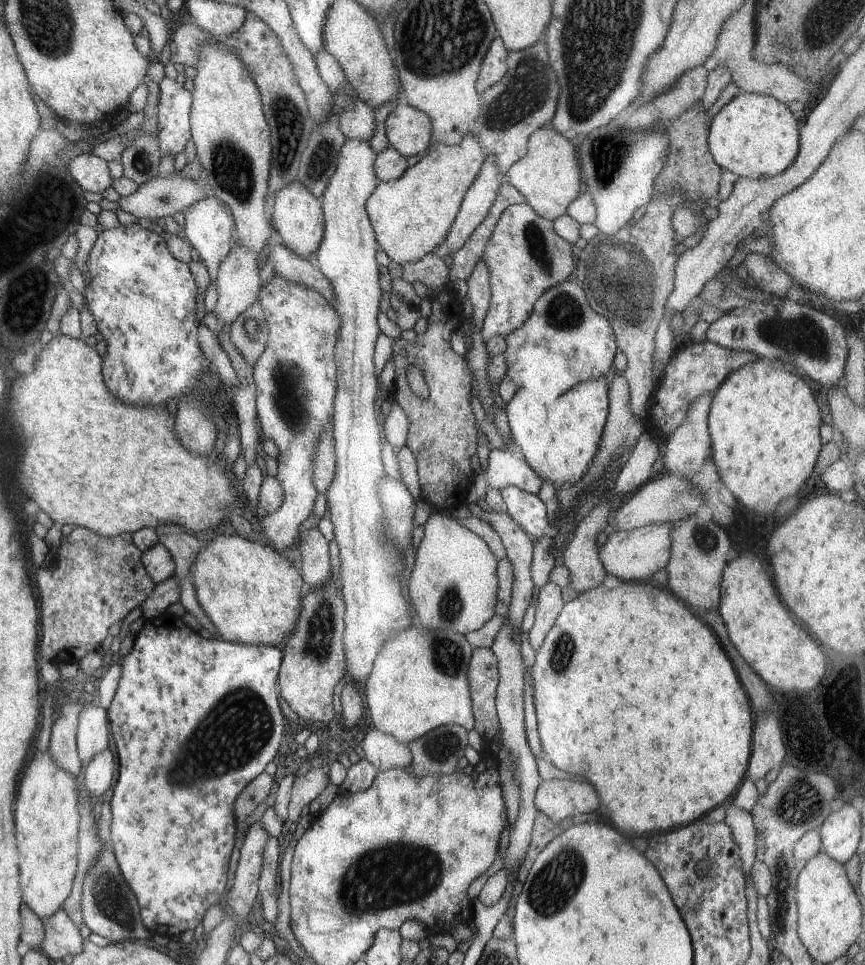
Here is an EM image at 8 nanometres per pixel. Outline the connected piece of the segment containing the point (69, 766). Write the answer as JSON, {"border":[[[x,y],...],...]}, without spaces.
{"border":[[[73,701],[73,704],[67,702],[65,706],[61,706],[57,720],[51,725],[47,749],[53,764],[73,774],[76,778],[80,778],[83,773],[75,744],[76,726],[81,706],[83,704],[77,701]]]}

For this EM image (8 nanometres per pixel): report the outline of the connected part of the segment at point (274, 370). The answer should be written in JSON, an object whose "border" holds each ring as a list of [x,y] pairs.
{"border":[[[273,274],[271,280],[258,290],[259,306],[267,323],[267,340],[263,354],[252,366],[253,384],[255,385],[255,404],[257,429],[262,438],[273,440],[278,448],[276,457],[276,479],[283,491],[281,506],[271,514],[260,513],[261,534],[269,540],[272,548],[281,551],[298,536],[300,524],[313,510],[318,491],[311,480],[313,456],[318,445],[317,436],[327,428],[333,428],[333,396],[337,390],[337,366],[335,366],[335,340],[339,334],[340,319],[332,305],[315,292],[301,284],[287,282],[283,276]]]}

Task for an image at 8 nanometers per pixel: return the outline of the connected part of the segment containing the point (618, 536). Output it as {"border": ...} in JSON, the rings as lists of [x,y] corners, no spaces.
{"border":[[[646,524],[633,530],[614,531],[598,548],[603,570],[619,580],[645,580],[657,570],[665,568],[670,556],[671,537],[669,532],[674,524]]]}

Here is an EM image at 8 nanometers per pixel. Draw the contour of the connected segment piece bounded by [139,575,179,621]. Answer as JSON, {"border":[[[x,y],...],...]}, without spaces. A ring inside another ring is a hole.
{"border":[[[172,575],[163,582],[157,583],[153,592],[143,600],[139,608],[142,616],[149,621],[165,615],[167,607],[177,600],[179,600],[179,588],[177,588],[175,576]]]}

